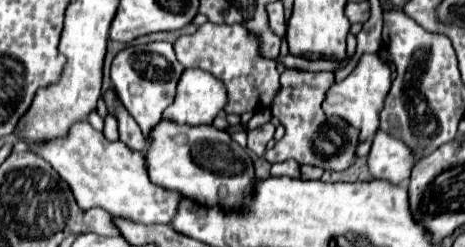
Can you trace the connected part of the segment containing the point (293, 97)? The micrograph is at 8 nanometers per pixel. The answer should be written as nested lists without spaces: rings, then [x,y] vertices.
[[[285,69],[281,73],[281,85],[283,93],[279,93],[279,99],[273,101],[271,111],[273,115],[281,121],[285,127],[285,135],[271,151],[265,153],[265,159],[271,163],[281,163],[287,159],[295,159],[299,165],[319,165],[323,169],[333,169],[333,171],[343,171],[347,169],[353,159],[355,159],[355,149],[357,149],[357,135],[353,133],[353,141],[345,133],[345,145],[343,151],[337,151],[333,155],[319,153],[315,147],[315,141],[325,133],[325,127],[335,127],[335,125],[325,125],[323,123],[323,113],[321,113],[321,103],[325,99],[325,91],[333,85],[335,75],[332,71],[305,71],[305,69]]]

